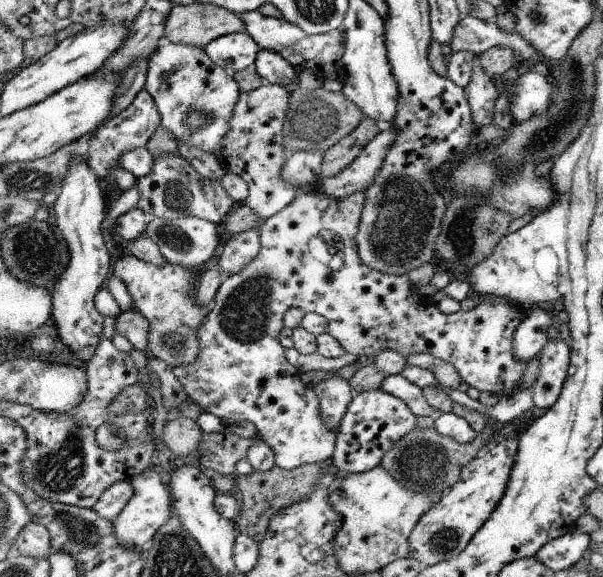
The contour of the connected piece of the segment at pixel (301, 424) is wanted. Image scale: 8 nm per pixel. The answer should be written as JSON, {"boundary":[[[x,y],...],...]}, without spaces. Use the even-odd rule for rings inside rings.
{"boundary":[[[317,188],[310,193],[297,195],[279,213],[268,217],[259,232],[261,245],[256,261],[250,261],[250,265],[246,265],[242,271],[227,277],[216,291],[207,320],[201,329],[196,329],[200,347],[198,359],[188,365],[172,365],[174,377],[180,381],[187,398],[198,404],[202,412],[218,417],[224,425],[250,421],[261,439],[272,447],[275,466],[284,470],[312,463],[329,463],[339,429],[324,425],[316,393],[302,385],[300,371],[286,361],[284,347],[280,347],[278,341],[282,331],[282,315],[290,307],[296,308],[296,297],[304,297],[298,299],[298,303],[304,303],[308,311],[322,315],[328,321],[331,337],[342,345],[342,349],[356,356],[378,356],[386,349],[394,349],[404,358],[412,353],[426,353],[451,363],[470,387],[496,397],[517,390],[526,376],[527,363],[515,358],[515,332],[526,317],[517,305],[487,294],[478,307],[445,315],[433,300],[420,298],[413,292],[408,274],[396,276],[376,271],[358,256],[357,236],[366,201],[366,193],[354,193],[352,197],[340,201],[328,197]]]}

